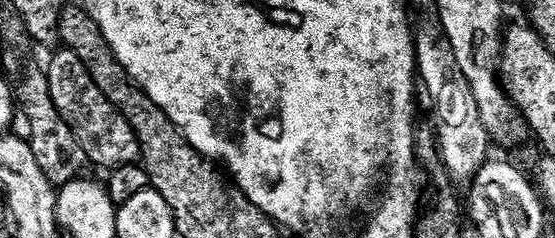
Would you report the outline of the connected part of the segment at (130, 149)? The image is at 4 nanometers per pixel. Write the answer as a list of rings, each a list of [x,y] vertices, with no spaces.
[[[64,47],[57,50],[49,57],[49,62],[43,65],[45,78],[47,79],[47,91],[51,93],[51,103],[55,103],[55,111],[63,115],[63,123],[71,127],[79,147],[85,153],[86,162],[94,161],[97,165],[112,167],[115,165],[132,165],[140,158],[139,143],[135,139],[135,133],[131,131],[131,125],[123,115],[95,87],[91,75],[87,75],[87,67],[75,55],[75,51]]]

